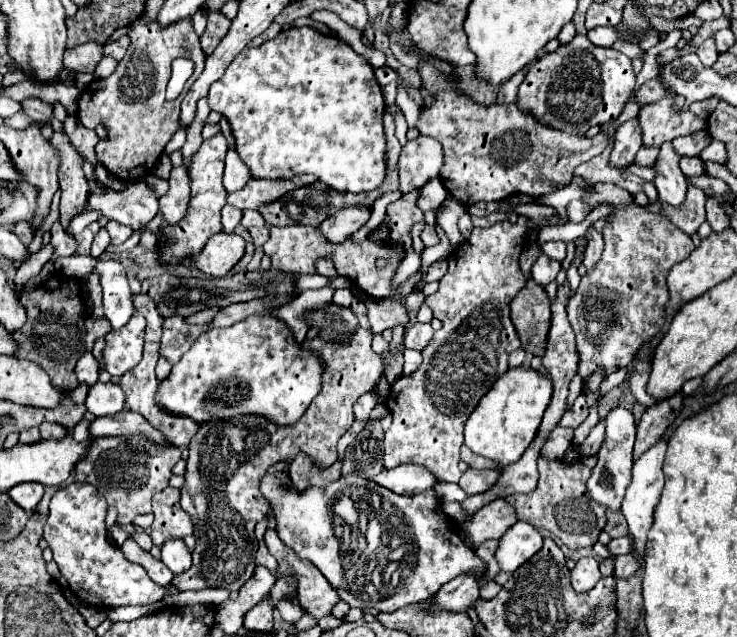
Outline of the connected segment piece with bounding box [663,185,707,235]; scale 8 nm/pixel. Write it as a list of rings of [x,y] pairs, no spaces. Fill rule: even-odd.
[[[689,185],[687,201],[683,203],[683,207],[679,207],[679,209],[663,207],[665,217],[669,217],[671,223],[675,223],[679,229],[683,229],[687,235],[691,235],[705,221],[705,201],[707,199],[703,195],[703,189],[699,189],[695,185]]]

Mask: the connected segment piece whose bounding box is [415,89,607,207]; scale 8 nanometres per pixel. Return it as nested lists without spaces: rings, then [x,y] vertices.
[[[451,89],[437,93],[431,105],[421,107],[415,127],[421,135],[429,135],[443,145],[439,179],[449,195],[465,207],[479,201],[501,201],[519,193],[545,197],[567,187],[569,173],[607,147],[607,135],[603,133],[585,137],[543,127],[515,103],[479,105]]]

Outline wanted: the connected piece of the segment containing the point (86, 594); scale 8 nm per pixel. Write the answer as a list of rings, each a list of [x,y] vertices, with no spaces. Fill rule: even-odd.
[[[71,483],[63,489],[59,489],[49,503],[49,517],[45,525],[45,541],[49,543],[53,551],[53,561],[59,565],[61,575],[67,579],[69,587],[75,591],[75,595],[85,601],[91,607],[97,609],[111,609],[119,605],[149,605],[161,601],[169,591],[167,587],[161,587],[151,581],[147,575],[145,567],[137,563],[129,563],[123,555],[121,549],[111,545],[107,539],[107,525],[105,525],[105,515],[107,515],[107,501],[105,497],[97,491],[97,487],[87,485],[87,483]]]

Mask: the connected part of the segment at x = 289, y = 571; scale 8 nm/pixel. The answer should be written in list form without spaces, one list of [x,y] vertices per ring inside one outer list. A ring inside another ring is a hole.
[[[267,529],[265,543],[271,555],[277,559],[275,577],[295,577],[299,603],[309,615],[321,619],[331,613],[333,605],[339,601],[337,591],[329,587],[323,573],[307,559],[299,559],[291,547],[287,547],[273,529]]]

